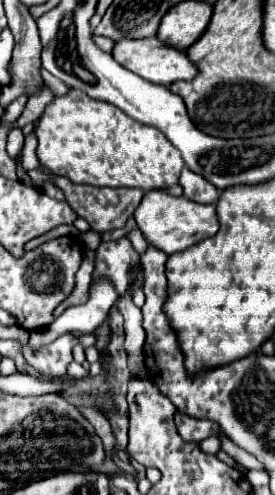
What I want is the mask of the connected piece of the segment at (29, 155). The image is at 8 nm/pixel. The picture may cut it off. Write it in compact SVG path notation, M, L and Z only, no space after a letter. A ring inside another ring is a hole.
M34 132L25 136L24 140L27 140L27 142L21 150L21 165L24 170L28 172L33 169L38 169L40 166L40 162L36 154L38 141Z

